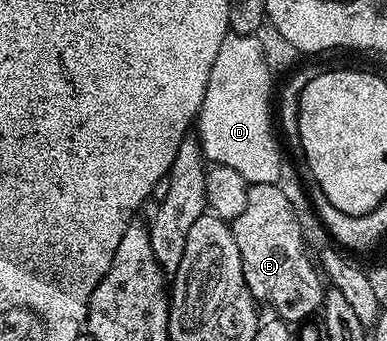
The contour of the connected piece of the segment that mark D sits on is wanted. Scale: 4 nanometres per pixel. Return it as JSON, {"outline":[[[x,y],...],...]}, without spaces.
{"outline":[[[228,32],[226,39],[221,43],[221,51],[217,51],[217,59],[213,63],[213,71],[209,71],[209,83],[205,87],[205,99],[199,108],[197,118],[197,140],[199,146],[203,149],[203,156],[212,166],[224,165],[225,167],[233,167],[236,178],[247,180],[248,186],[252,185],[273,185],[280,180],[279,176],[283,173],[283,157],[279,154],[279,141],[275,138],[275,129],[271,126],[271,109],[273,113],[273,97],[271,101],[271,69],[263,61],[255,61],[259,57],[259,49],[254,45],[250,36],[242,33]]]}

